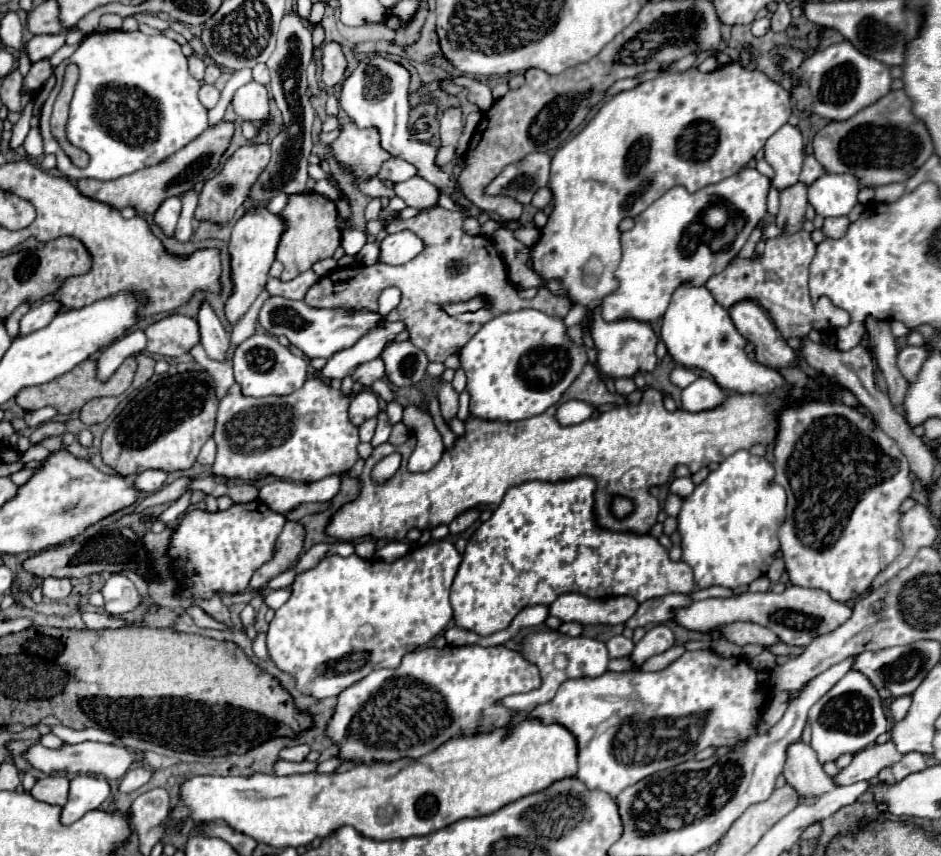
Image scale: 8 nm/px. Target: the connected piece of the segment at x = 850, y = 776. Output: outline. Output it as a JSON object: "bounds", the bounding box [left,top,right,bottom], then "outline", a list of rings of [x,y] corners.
{"bounds":[835,741,905,785],"outline":[[[891,741],[871,745],[871,747],[863,749],[863,751],[855,753],[853,763],[835,777],[835,783],[853,785],[855,781],[877,779],[877,773],[883,767],[895,765],[903,755],[905,753],[895,753],[895,745],[891,745]]]}

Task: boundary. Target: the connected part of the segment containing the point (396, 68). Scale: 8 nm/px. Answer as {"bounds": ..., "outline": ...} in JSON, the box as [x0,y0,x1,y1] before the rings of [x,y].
{"bounds":[339,57,453,193],"outline":[[[371,57],[363,59],[357,69],[351,71],[351,75],[345,79],[339,98],[341,109],[347,117],[355,121],[359,127],[375,127],[379,129],[379,143],[387,153],[393,157],[399,157],[403,161],[409,161],[419,169],[419,175],[433,183],[435,187],[441,187],[443,191],[449,187],[449,193],[453,191],[453,185],[449,185],[447,175],[435,167],[435,155],[437,149],[429,143],[413,141],[409,133],[409,71],[401,67],[399,63],[387,61],[383,57]]]}

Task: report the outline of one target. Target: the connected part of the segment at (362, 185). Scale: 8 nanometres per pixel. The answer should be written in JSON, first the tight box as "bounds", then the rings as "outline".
{"bounds":[357,177,395,197],"outline":[[[375,177],[375,179],[369,179],[369,181],[357,181],[357,187],[359,187],[363,193],[371,195],[371,197],[379,197],[379,195],[389,195],[389,197],[393,197],[393,195],[395,195],[395,193],[393,193],[391,189],[387,189],[377,177]]]}

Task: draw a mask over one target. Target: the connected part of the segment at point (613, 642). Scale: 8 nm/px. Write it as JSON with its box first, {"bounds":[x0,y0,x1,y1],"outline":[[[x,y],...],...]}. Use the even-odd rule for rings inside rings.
{"bounds":[607,635,633,659],"outline":[[[615,635],[607,641],[607,649],[609,649],[609,657],[611,659],[619,659],[619,657],[627,657],[633,651],[633,641],[623,637],[623,635]]]}

